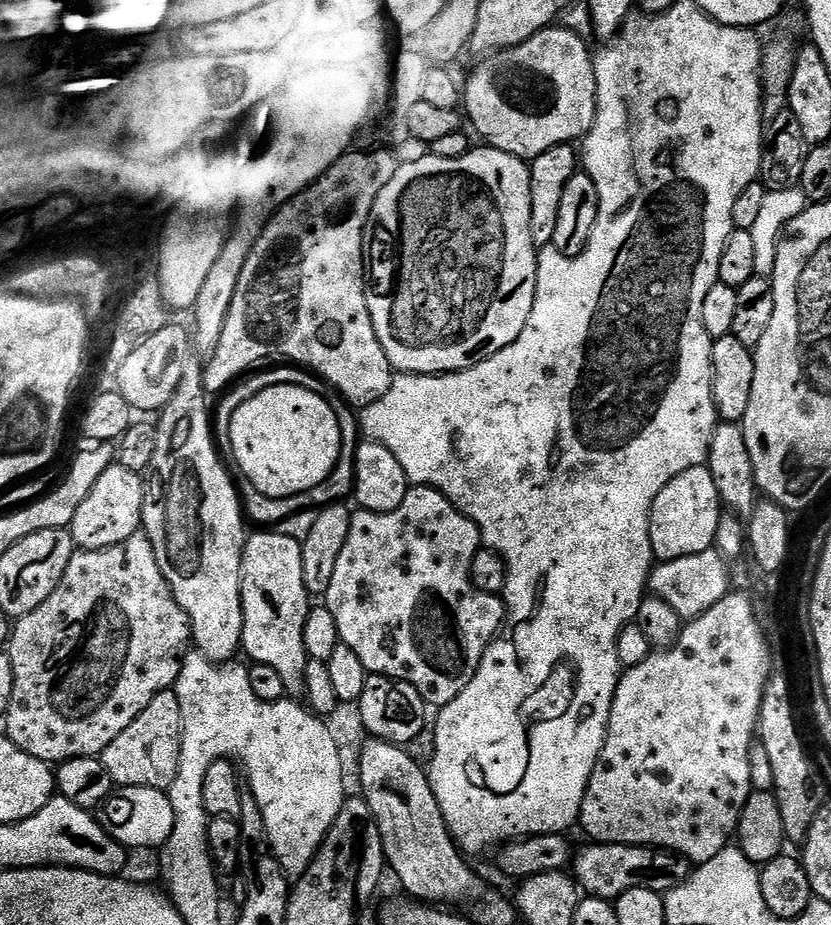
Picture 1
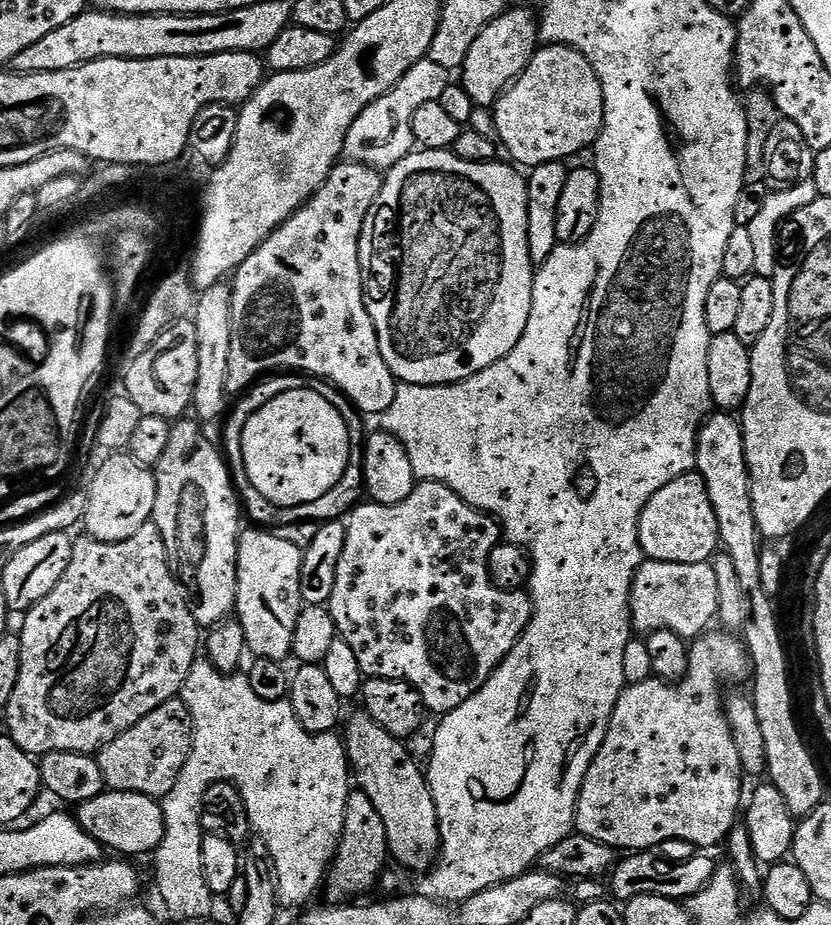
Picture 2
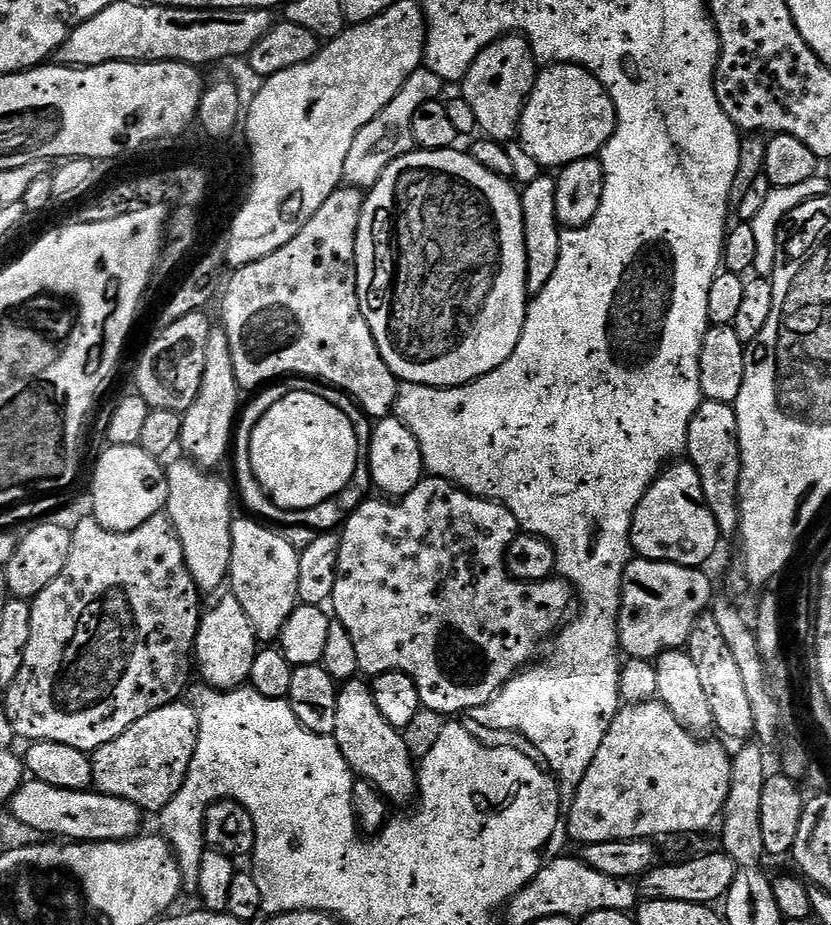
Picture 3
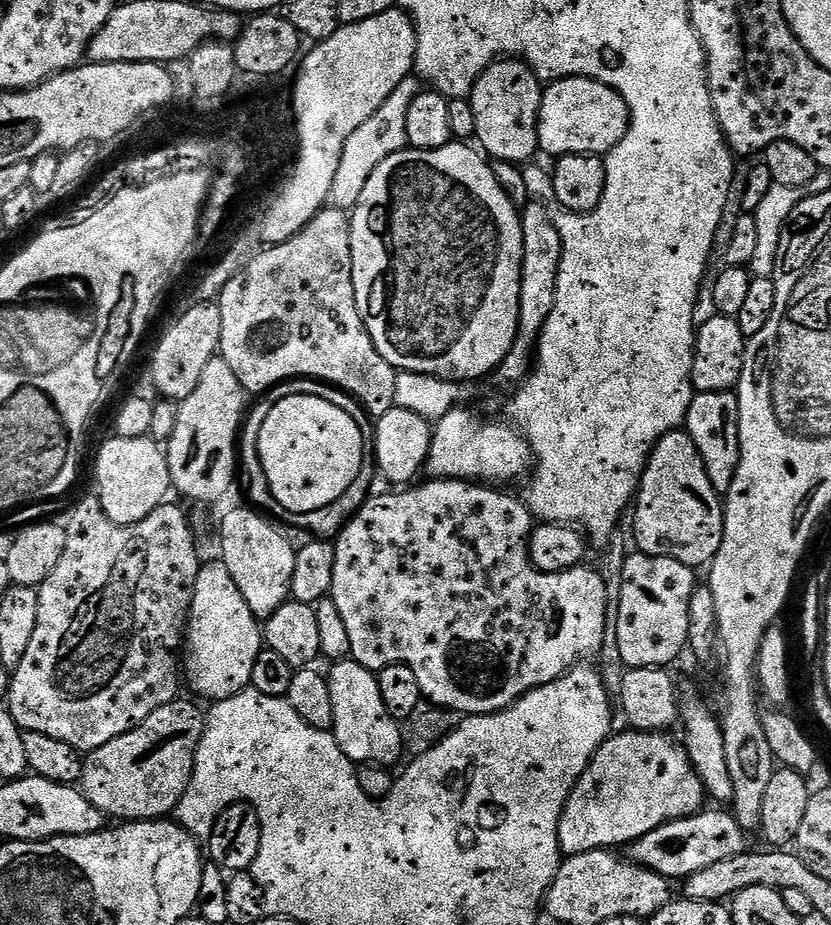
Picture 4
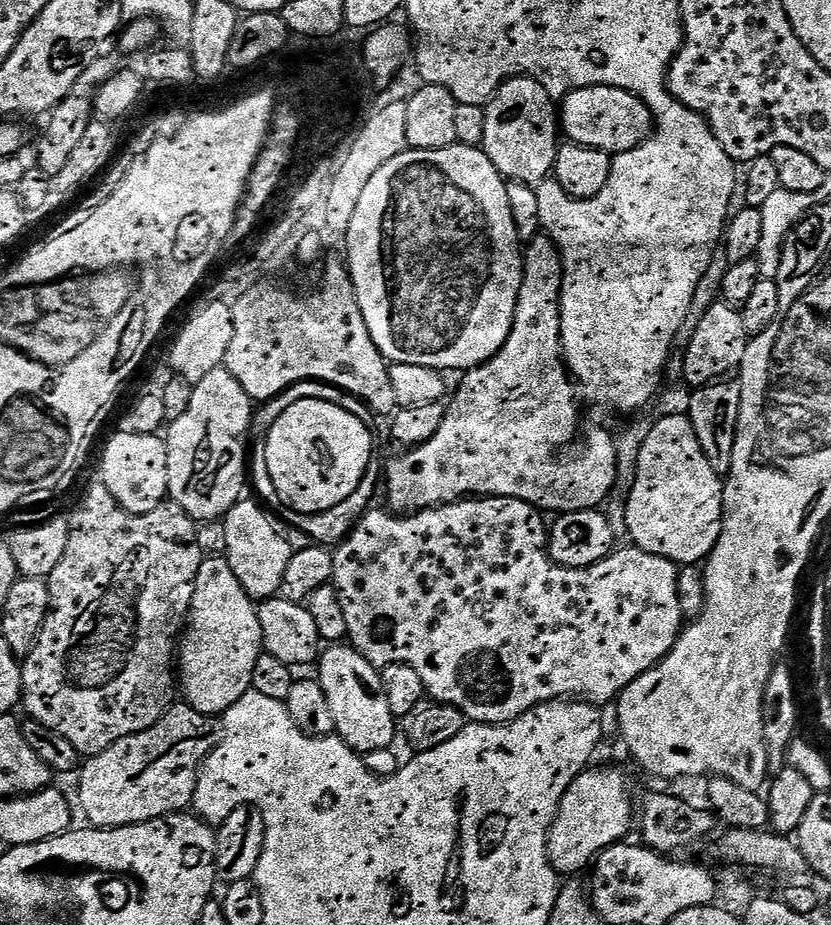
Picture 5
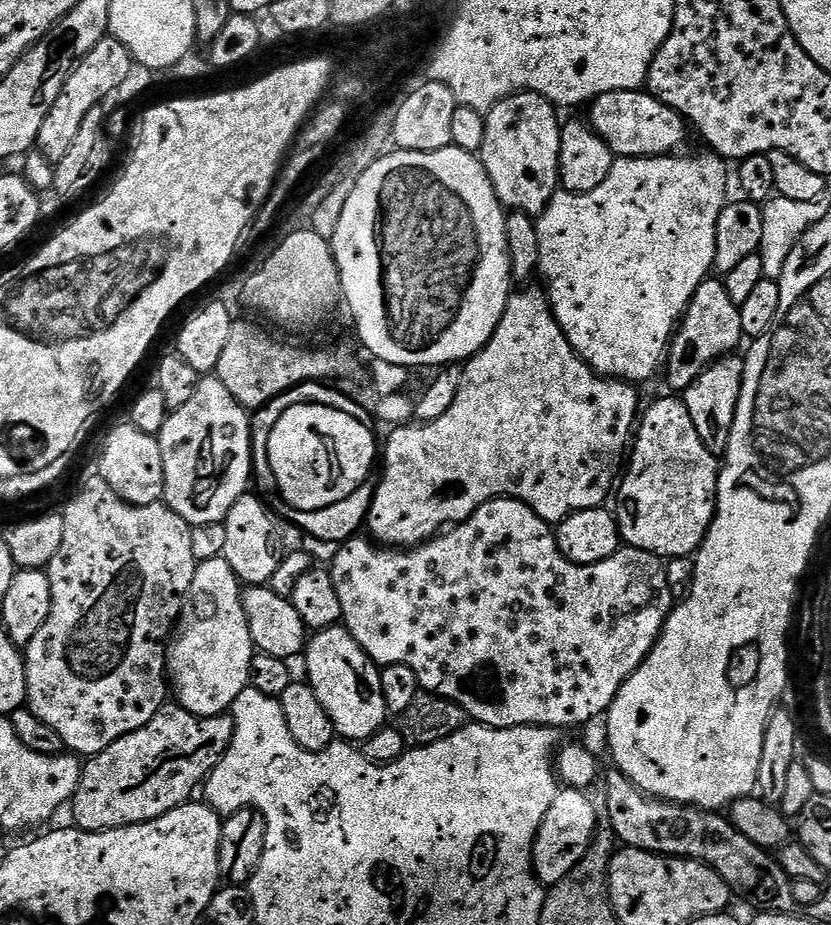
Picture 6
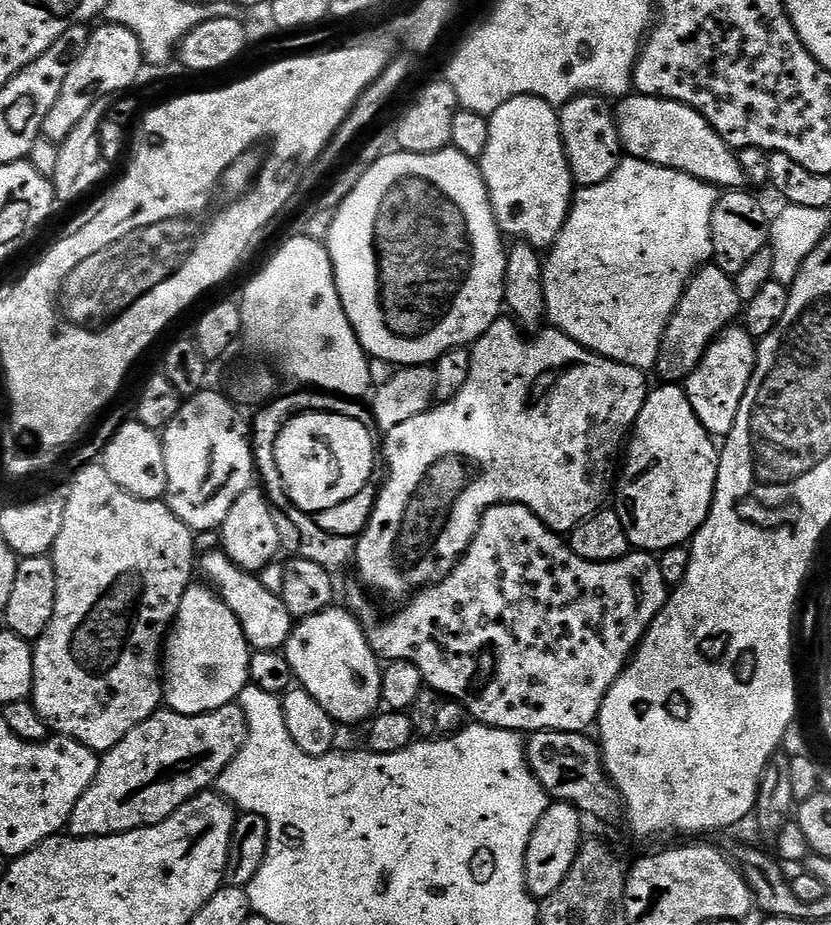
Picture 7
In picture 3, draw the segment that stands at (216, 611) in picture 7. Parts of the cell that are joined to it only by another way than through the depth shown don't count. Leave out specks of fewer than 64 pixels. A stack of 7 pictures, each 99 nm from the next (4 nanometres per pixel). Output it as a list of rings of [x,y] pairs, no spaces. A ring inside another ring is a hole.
[[[231,594],[219,597],[220,601],[212,609],[205,611],[200,617],[194,668],[205,685],[209,688],[231,690],[243,688],[248,684],[250,670],[254,667],[254,658],[258,651],[258,641],[254,634],[254,626],[250,626],[250,618],[246,618],[246,610],[242,610],[242,602]]]

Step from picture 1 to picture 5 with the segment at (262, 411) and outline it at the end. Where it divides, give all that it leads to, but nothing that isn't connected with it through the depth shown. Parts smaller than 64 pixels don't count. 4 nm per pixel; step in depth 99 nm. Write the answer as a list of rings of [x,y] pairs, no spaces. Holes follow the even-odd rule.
[[[299,400],[294,402],[268,429],[263,437],[264,461],[270,470],[274,490],[284,491],[284,499],[296,504],[303,511],[320,510],[322,506],[335,504],[341,498],[350,498],[358,486],[365,483],[368,463],[372,460],[372,436],[367,423],[342,407],[326,400]]]

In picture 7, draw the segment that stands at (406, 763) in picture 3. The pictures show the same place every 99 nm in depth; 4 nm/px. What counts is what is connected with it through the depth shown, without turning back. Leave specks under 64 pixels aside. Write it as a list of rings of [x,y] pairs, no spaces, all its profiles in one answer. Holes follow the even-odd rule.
[[[347,607],[328,608],[316,616],[299,621],[293,627],[290,638],[284,643],[282,649],[284,657],[290,662],[290,670],[295,683],[299,687],[305,688],[314,698],[314,702],[318,702],[318,706],[322,706],[322,710],[326,710],[326,714],[330,714],[330,718],[340,726],[360,723],[363,725],[365,722],[371,721],[382,704],[380,698],[382,664],[375,650],[368,645],[365,625],[363,623],[360,625],[355,619],[359,620]]]

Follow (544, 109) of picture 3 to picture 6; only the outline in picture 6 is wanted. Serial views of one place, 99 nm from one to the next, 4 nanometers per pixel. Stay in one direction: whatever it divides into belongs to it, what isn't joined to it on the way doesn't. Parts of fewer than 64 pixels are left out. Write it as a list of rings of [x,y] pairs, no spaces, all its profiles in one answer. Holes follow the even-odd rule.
[[[647,90],[635,92],[611,92],[602,94],[591,101],[587,119],[593,132],[597,132],[606,146],[610,146],[617,158],[638,158],[639,156],[667,156],[675,153],[684,144],[690,133],[683,116],[654,98]],[[592,108],[592,109],[591,109]]]

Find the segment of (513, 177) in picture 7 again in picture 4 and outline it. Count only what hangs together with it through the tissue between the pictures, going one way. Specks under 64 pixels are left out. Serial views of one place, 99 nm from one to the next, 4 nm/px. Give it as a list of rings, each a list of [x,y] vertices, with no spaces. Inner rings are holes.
[[[501,58],[478,77],[472,88],[470,103],[475,114],[475,139],[493,161],[505,160],[523,165],[540,147],[538,122],[544,88],[531,66],[519,58]]]

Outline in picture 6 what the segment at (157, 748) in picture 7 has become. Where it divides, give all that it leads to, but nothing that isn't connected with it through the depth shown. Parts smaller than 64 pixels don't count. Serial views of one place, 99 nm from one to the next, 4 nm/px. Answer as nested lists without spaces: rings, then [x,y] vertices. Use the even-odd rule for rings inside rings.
[[[175,702],[165,703],[149,724],[118,738],[118,742],[106,746],[106,750],[83,765],[80,785],[70,801],[75,827],[81,832],[105,832],[131,824],[145,824],[174,810],[179,804],[189,803],[193,799],[192,791],[205,783],[206,777],[226,754],[235,729],[231,715],[195,716]]]

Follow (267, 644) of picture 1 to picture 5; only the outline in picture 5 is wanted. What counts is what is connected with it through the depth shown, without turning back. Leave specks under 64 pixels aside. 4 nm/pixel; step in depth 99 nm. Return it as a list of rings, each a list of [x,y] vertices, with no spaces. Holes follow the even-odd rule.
[[[241,498],[228,511],[228,515],[223,517],[225,548],[223,551],[230,562],[230,570],[234,570],[234,574],[238,578],[238,582],[242,582],[246,594],[252,597],[253,601],[263,602],[279,593],[282,577],[286,575],[286,566],[290,566],[293,552],[287,542],[285,529],[281,526],[279,528],[263,512],[265,509],[255,499],[252,500]]]

